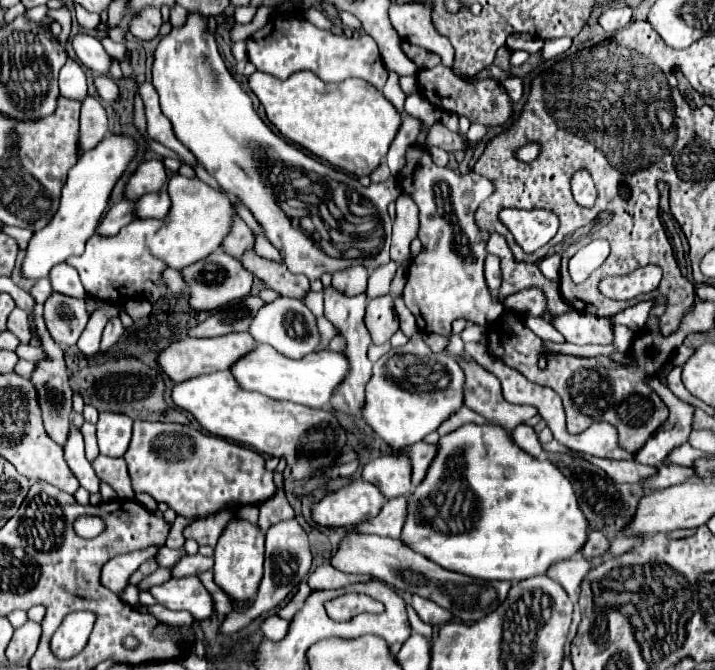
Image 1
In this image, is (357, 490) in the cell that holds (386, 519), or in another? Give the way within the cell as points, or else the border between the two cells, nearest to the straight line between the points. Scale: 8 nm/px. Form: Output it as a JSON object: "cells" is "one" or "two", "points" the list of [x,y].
{"cells":"two","points":[[347,530],[378,515],[384,506],[385,500]]}

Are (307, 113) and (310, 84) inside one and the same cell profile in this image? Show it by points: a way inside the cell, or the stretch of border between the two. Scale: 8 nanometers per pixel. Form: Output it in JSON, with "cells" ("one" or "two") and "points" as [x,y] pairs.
{"cells":"one","points":[[309,99]]}

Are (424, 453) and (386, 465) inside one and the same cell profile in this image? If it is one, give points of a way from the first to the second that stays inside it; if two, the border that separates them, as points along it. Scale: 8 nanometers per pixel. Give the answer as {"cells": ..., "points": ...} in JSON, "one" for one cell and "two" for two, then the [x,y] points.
{"cells":"two","points":[[389,453],[392,455],[406,456],[409,459],[411,469],[411,484],[413,488]]}

